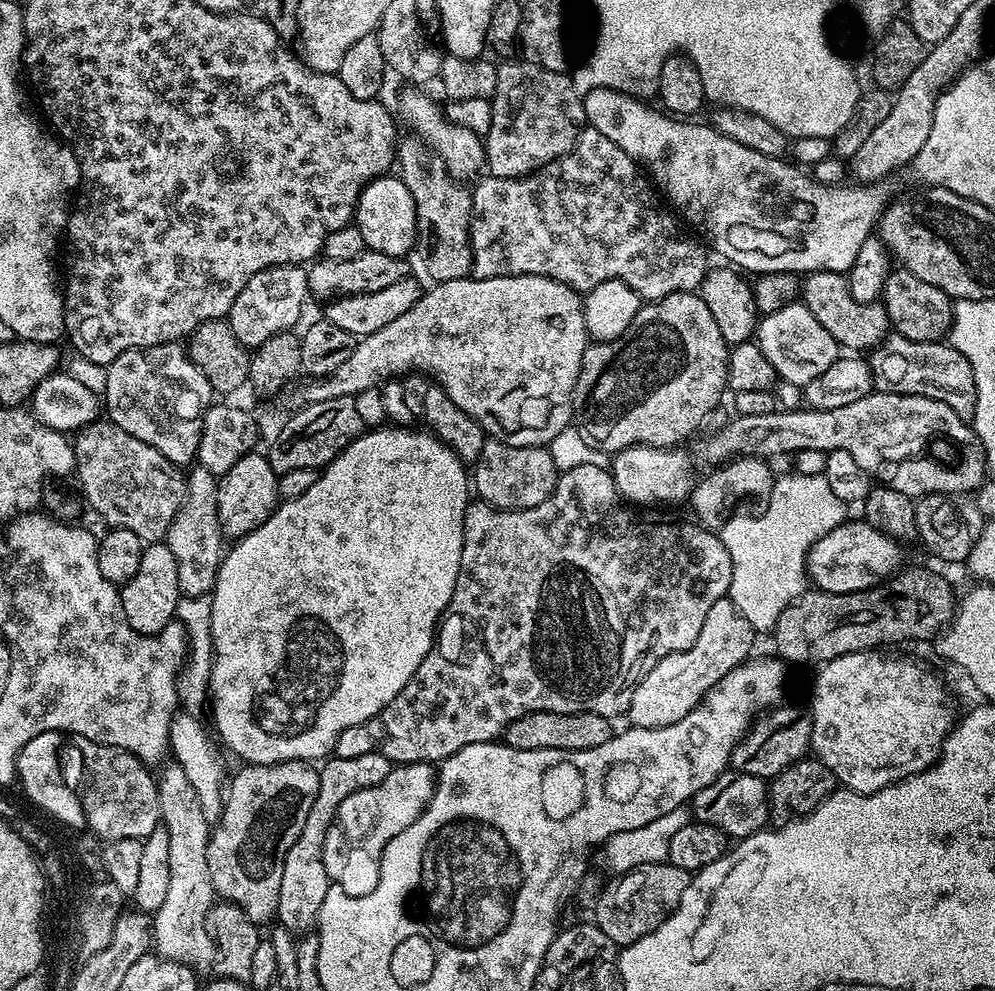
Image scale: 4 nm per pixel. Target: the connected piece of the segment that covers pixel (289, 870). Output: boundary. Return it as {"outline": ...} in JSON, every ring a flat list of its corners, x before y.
{"outline":[[377,752,358,754,358,758,338,758,333,755,323,761,319,769,318,798,314,798,314,806,310,806,310,814,306,818,306,826,302,826,302,834,294,838,294,846,290,846,286,862,282,866,282,886,278,890,276,920,289,932,308,934,317,927,320,907,330,887,322,850,326,842,326,830,334,822,338,806,346,802,350,794,366,790,370,786,378,786,378,782,382,782,382,778,386,778,386,774,390,774,393,767,391,760]]}

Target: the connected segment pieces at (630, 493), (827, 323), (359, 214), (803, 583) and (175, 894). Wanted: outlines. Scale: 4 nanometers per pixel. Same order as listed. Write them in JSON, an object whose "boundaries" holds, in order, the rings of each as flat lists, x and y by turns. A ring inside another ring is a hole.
{"boundaries":[[[637,446,615,453,614,459,610,464,610,471,616,483,616,489,619,490,621,497,623,497,625,501,631,502,633,505,676,504,679,500,687,501,689,497,691,497,694,485,694,476,692,478,692,460,686,453,680,451,684,450,676,446,671,448]],[[809,272,802,280,802,303,809,308,810,314,822,324,823,329,835,338,839,347,844,350,851,350,856,354,864,354,867,348,879,349,880,345,888,339,890,335,890,325,888,315,883,303,863,304,850,294,848,289,847,275,839,272]],[[382,175,360,189,354,223,358,230,362,230,365,249,404,258,411,248,413,251,417,247,416,203,399,175]],[[799,474,792,476,776,476,770,498,763,505,761,516,740,516,733,514,718,530,721,542,726,546,732,563,732,581,728,587,727,599,731,600,741,614,750,622,753,633,771,633,776,627,782,610,809,591,810,577,808,575,808,551,830,530,845,523,846,506,834,490,830,490,830,482,824,475,806,477]],[[175,762,166,764,159,769,156,789,160,823,170,838,170,886,152,920,154,948,164,959,185,964,197,974,211,973,216,962,216,942,212,939,207,918,214,903,206,862,210,821,203,816,198,795,186,780,182,766]]]}

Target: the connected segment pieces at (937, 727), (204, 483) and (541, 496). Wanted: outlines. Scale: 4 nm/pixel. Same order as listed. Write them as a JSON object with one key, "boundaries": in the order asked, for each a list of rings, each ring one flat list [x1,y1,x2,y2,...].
{"boundaries":[[[888,650,847,652,819,669,812,688,812,746,815,759,835,774,847,791,877,792,925,772,940,759,946,738,956,726,958,711,940,676,916,656,891,656]],[[199,466,187,469,184,502,170,526,166,543,170,554,174,554,174,562,178,562,181,597,209,595,216,586,220,562,226,551,226,537,218,518,218,478,210,474,210,470]],[[488,438,482,446,482,454,478,454,471,469,470,480,475,495,477,492,480,495,477,497,483,503,490,504,493,508,515,510,533,508,546,502,546,498,554,494,560,473,547,447,510,446,501,440]]]}

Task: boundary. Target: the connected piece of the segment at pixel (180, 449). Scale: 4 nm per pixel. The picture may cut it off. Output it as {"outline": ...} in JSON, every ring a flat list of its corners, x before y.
{"outline":[[173,342,149,348,131,348,118,354,118,358,114,358,114,362,107,365,105,372,108,373,104,376,104,388,102,387,102,408,107,419,126,430,126,434,134,434,138,442,154,446,154,450,158,450,162,458,170,458,172,464,191,465,196,460,200,431,204,425,206,388,195,364,188,356,187,347,183,343]]}

